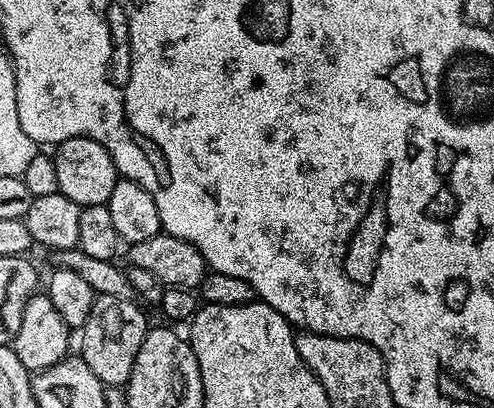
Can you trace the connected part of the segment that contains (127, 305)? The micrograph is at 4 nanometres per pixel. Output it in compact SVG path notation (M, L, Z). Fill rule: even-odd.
M97 294L94 305L90 309L90 317L86 317L86 325L79 332L79 358L90 365L94 377L107 387L123 388L130 377L130 369L134 369L134 357L138 357L138 349L142 349L142 341L146 337L150 320L144 316L145 308L139 302L123 299L118 296Z

